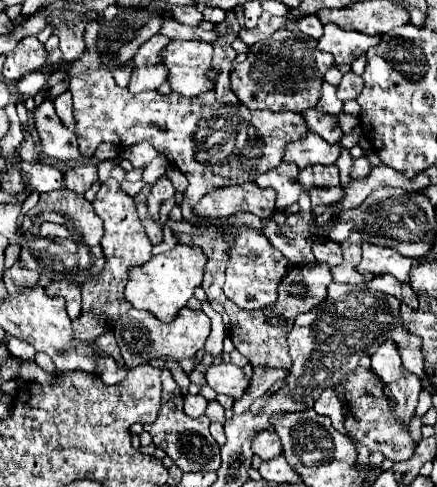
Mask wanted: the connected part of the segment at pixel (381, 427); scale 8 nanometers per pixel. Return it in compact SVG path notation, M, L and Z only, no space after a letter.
M357 367L351 377L343 377L339 385L335 385L335 395L339 397L345 411L345 429L355 447L367 447L371 453L379 451L385 459L399 463L407 461L415 453L415 441L411 437L409 425L401 425L391 413L391 401L385 395L385 385L375 377L373 371Z

